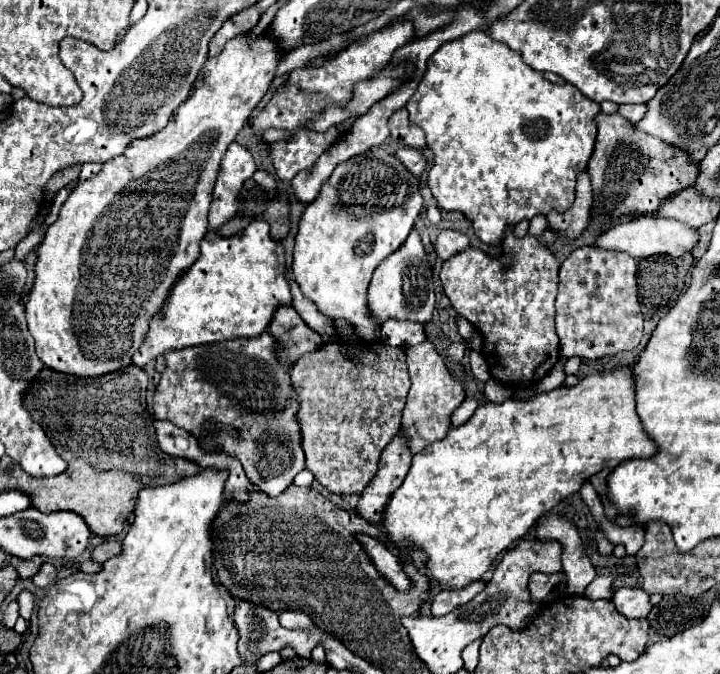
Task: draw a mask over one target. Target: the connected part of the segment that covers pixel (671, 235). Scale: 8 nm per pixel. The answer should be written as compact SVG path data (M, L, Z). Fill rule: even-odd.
M637 217L631 221L625 221L621 225L611 227L597 239L597 247L601 249L615 249L625 251L635 259L645 259L649 255L671 255L681 257L683 253L689 253L699 241L697 229L677 221L677 219L663 219L663 217Z

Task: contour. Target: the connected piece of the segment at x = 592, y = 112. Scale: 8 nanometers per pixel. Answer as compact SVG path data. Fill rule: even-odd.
M471 31L455 41L449 41L445 45L441 45L437 49L437 53L427 61L427 71L417 87L415 97L409 99L407 103L407 111L409 111L409 119L413 125L421 127L427 135L427 147L433 151L435 155L435 165L429 171L429 189L433 193L433 197L437 199L437 205L443 211L459 211L463 213L475 229L475 235L487 243L487 245L501 245L505 239L505 229L509 225L517 225L519 221L529 221L535 215L547 215L549 211L557 211L563 213L571 207L573 199L575 199L575 181L577 175L581 171L587 169L587 163L591 159L593 147L595 147L595 137L597 137L597 125L595 125L595 115L601 111L599 103L589 101L587 97L583 97L583 93L577 93L577 89L573 89L573 85L569 83L561 83L559 79L549 77L549 81L545 79L545 73L537 73L535 69L529 69L529 65L525 65L521 61L521 55L513 49L509 49L509 45L503 45L501 41L495 41L489 37L489 33L485 31Z

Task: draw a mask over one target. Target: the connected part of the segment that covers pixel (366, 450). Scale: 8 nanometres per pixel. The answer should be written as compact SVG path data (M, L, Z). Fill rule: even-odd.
M327 343L313 353L305 353L291 369L291 381L301 401L297 421L303 433L307 469L323 487L339 495L361 493L375 477L383 449L401 429L401 409L411 385L403 347L387 347L383 343L375 343L375 347L363 345L355 355L361 359L361 363L357 365L343 357L343 353L339 351L339 343Z

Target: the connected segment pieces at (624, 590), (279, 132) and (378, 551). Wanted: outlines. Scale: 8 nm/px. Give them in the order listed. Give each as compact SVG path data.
M619 587L611 601L627 619L645 619L651 611L649 595L641 587Z
M265 129L263 131L263 135L261 135L261 139L265 141L265 143L273 143L273 141L287 141L291 137L291 133L289 131L285 131L285 129Z
M361 535L357 537L363 545L363 549L369 553L369 557L373 559L373 563L377 565L377 569L383 573L383 577L397 589L405 591L405 589L411 589L411 581L409 577L403 573L403 563L383 545L379 543L377 539L373 537L367 537L367 535Z

